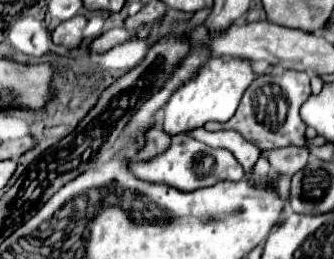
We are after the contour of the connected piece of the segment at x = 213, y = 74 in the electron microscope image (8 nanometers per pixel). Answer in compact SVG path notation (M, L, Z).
M222 58L206 60L196 70L196 74L190 80L186 80L169 99L164 108L163 130L173 136L190 128L200 128L210 120L216 122L230 120L236 112L236 106L244 90L254 80L254 74L256 72L252 68L252 60L244 60L244 58L230 58L226 62Z

